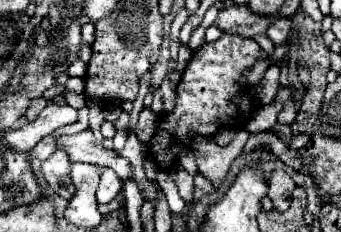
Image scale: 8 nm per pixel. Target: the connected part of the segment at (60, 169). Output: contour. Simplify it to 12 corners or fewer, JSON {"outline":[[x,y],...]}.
{"outline":[[58,149],[42,173],[58,197],[74,195],[70,159]]}

